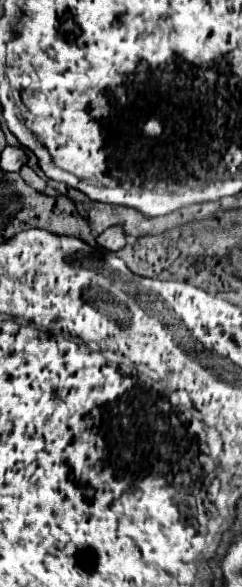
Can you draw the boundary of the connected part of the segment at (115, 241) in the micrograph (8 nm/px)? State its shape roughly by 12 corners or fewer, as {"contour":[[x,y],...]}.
{"contour":[[122,226],[104,230],[96,240],[116,252],[126,244]]}

